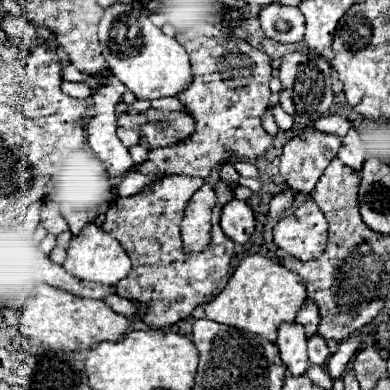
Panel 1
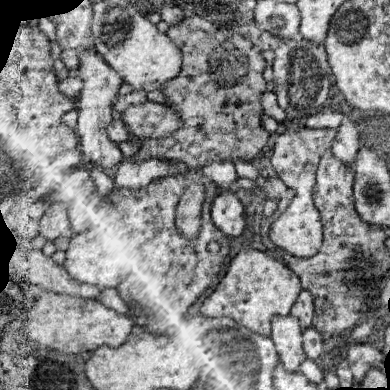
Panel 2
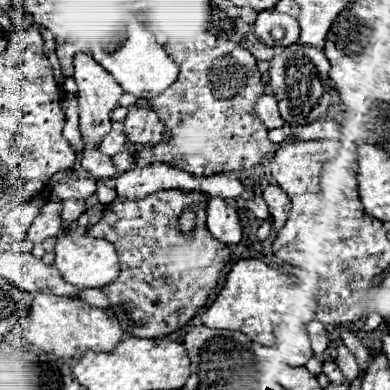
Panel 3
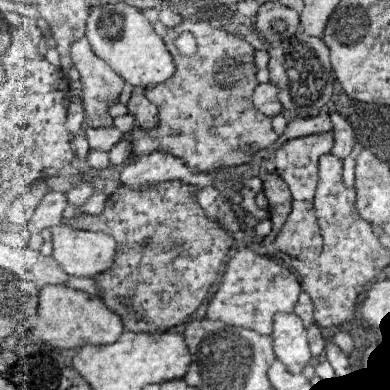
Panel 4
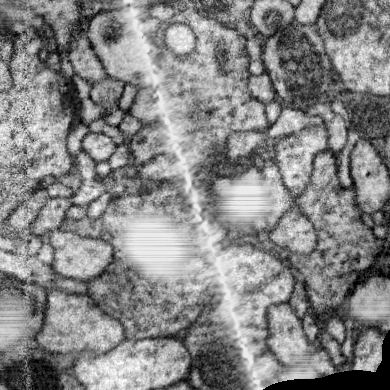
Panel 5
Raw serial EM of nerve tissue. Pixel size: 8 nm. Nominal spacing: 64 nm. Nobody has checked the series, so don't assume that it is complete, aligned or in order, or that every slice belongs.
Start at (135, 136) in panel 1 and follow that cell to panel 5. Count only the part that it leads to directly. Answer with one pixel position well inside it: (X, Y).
(98, 147)

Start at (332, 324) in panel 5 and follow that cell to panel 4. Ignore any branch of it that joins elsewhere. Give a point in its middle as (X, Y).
(345, 343)

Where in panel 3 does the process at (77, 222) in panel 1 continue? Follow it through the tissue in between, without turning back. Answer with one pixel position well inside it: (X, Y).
(72, 209)

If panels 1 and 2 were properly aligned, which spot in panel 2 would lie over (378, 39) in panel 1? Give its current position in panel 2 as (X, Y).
(374, 35)

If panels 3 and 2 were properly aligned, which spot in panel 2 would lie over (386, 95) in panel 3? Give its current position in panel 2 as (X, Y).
(381, 99)

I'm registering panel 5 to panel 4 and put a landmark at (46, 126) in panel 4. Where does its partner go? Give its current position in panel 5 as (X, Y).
(49, 133)

